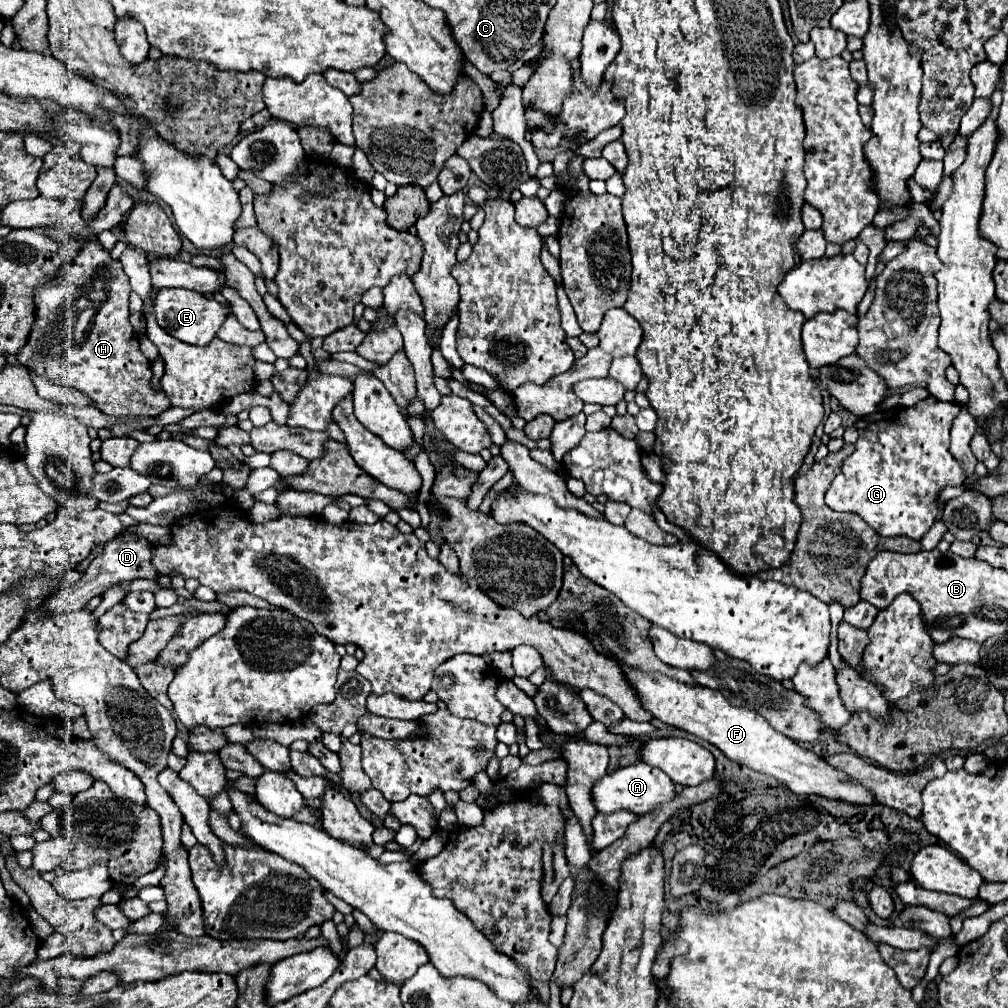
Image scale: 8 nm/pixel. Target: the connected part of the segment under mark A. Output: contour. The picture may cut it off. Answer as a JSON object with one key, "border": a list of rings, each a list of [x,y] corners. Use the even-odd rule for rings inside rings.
{"border":[[[643,762],[627,766],[627,768],[619,768],[617,772],[603,776],[593,786],[595,808],[597,808],[597,812],[603,812],[603,814],[611,814],[621,808],[631,810],[635,814],[647,814],[647,812],[653,812],[655,808],[659,808],[659,804],[665,804],[667,800],[671,800],[675,796],[677,796],[677,790],[675,790],[673,780],[667,778],[663,774],[663,770],[651,768],[649,764],[643,764]]]}

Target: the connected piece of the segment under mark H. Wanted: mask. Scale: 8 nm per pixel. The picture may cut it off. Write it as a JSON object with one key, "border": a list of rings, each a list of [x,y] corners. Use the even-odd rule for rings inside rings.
{"border":[[[91,238],[81,244],[81,250],[73,262],[67,264],[65,272],[53,282],[53,286],[55,288],[47,288],[47,284],[43,284],[35,290],[35,324],[31,328],[27,346],[23,346],[17,356],[19,362],[33,368],[41,376],[47,376],[55,384],[85,392],[103,414],[137,418],[135,424],[125,422],[111,426],[115,436],[129,436],[131,430],[147,430],[151,426],[147,418],[167,410],[169,400],[163,392],[153,392],[151,388],[151,362],[139,350],[139,338],[129,322],[131,284],[123,272],[123,264],[119,264],[119,260],[115,260],[97,238]]]}

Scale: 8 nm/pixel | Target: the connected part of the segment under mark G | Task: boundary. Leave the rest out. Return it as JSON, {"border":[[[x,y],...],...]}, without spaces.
{"border":[[[933,396],[919,400],[911,408],[891,408],[887,412],[879,410],[871,416],[861,416],[855,420],[853,428],[859,438],[855,442],[855,452],[843,460],[841,472],[831,482],[825,502],[839,512],[859,514],[877,534],[881,536],[909,536],[921,540],[921,536],[933,526],[939,516],[937,496],[947,484],[963,486],[965,474],[961,466],[953,460],[949,452],[949,430],[955,416],[961,412],[959,402],[941,402]]]}

